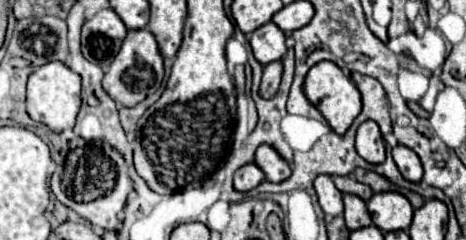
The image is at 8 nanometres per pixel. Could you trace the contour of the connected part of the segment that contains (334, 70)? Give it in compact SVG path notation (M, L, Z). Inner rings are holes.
M321 61L313 65L305 77L305 95L307 99L325 115L331 129L339 135L343 135L355 117L361 113L361 93L355 87L355 83L333 63L333 61Z

